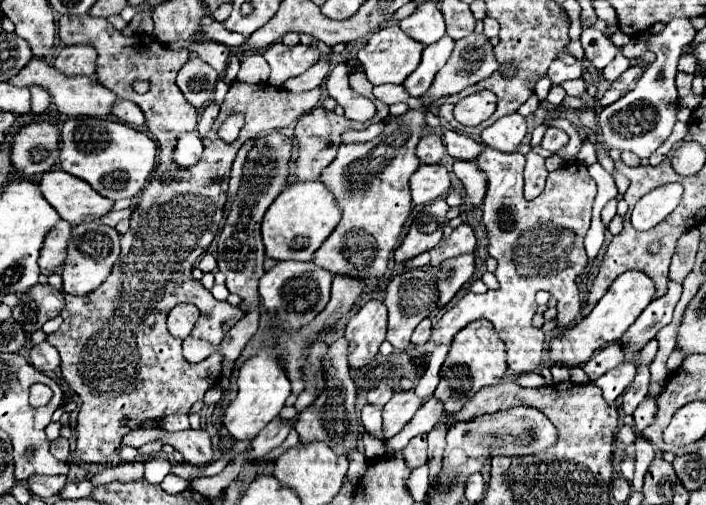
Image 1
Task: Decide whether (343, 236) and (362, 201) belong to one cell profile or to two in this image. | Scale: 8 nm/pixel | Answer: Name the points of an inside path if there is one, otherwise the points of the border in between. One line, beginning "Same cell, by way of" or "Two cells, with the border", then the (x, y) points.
Same cell, by way of (358, 222)

